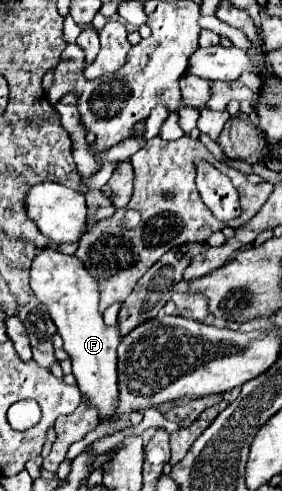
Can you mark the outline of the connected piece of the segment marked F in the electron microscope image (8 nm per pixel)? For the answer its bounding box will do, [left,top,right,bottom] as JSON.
[30,247,120,419]

